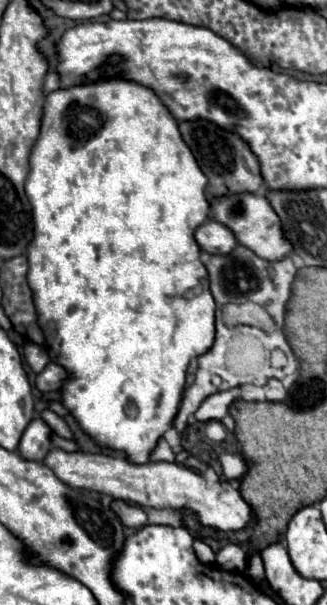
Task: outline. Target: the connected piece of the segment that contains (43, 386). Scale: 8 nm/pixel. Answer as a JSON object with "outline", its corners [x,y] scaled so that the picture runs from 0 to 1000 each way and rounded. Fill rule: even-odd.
{"outline":[[[144,602],[131,615],[113,618],[107,625],[107,638],[119,648],[156,648],[156,645],[180,645],[193,628],[205,625],[205,615],[180,605],[180,602]]]}

